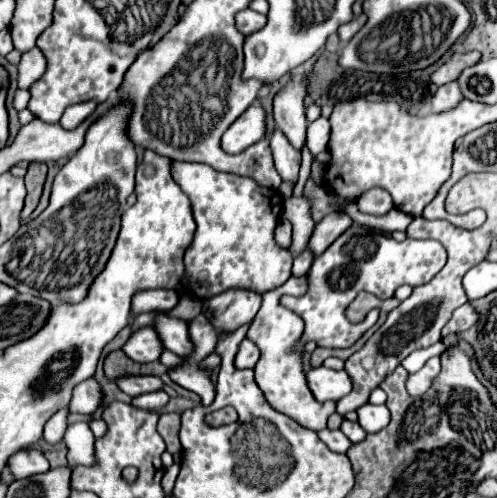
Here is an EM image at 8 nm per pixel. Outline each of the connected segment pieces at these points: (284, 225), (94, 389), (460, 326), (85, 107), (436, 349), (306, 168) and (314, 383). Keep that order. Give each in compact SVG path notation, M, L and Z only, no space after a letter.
M282 218L276 226L276 242L282 246L282 248L288 248L290 244L290 238L292 238L292 226L288 224L286 218Z
M92 376L74 388L68 408L72 414L94 414L102 406L102 398L102 388L98 380Z
M466 302L464 306L460 306L454 316L450 318L450 322L444 326L444 332L442 336L448 336L448 334L458 334L458 332L466 332L470 326L474 326L474 322L480 320L480 314L472 308L470 302Z
M84 102L84 104L76 104L76 106L70 106L70 108L66 108L66 112L62 114L62 118L60 118L60 124L62 124L62 128L66 128L66 130L72 130L72 128L76 128L80 122L84 122L94 110L96 110L96 102Z
M436 342L434 346L426 348L426 350L416 350L416 352L412 352L412 354L402 362L402 366L404 366L410 374L414 374L414 372L418 372L418 370L426 364L428 358L432 358L432 356L440 356L444 348L446 348L446 346L444 346L442 342Z
M308 148L302 152L302 168L300 168L300 180L298 180L298 184L296 184L296 190L294 190L293 197L302 196L302 190L304 190L304 184L306 184L306 180L310 178L310 152L308 152Z
M318 366L318 368L312 368L306 374L306 378L314 398L320 402L326 402L326 400L338 402L340 398L348 396L348 392L352 392L352 380L346 370L332 370L326 366Z

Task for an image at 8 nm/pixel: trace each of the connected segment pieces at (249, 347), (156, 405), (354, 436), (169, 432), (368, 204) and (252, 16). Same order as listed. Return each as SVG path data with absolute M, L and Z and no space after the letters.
M244 338L240 344L240 350L236 354L236 366L238 368L254 368L256 360L258 360L258 348Z
M160 390L160 392L152 392L152 394L144 394L144 396L134 398L132 406L138 406L148 412L158 412L168 404L168 400L170 400L170 396L164 390Z
M344 418L344 422L342 422L342 426L340 426L340 430L350 438L350 442L362 442L364 440L364 436L366 436L366 432L362 430L362 426L358 424L358 422L350 422L350 420L346 420Z
M162 414L158 420L158 434L166 442L166 450L170 454L176 454L182 450L180 440L178 440L178 430L180 430L180 414Z
M370 188L358 198L358 208L360 212L366 212L366 214L384 216L394 208L394 202L384 188Z
M242 10L236 14L236 28L244 34L250 36L258 30L262 30L266 26L266 16L264 14L256 14L254 10Z

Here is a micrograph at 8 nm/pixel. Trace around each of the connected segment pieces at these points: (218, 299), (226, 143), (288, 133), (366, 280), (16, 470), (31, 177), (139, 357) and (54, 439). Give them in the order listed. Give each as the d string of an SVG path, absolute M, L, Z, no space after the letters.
M232 288L224 294L214 296L202 302L202 311L214 328L219 332L228 332L240 324L250 322L262 304L262 294L244 288Z
M254 102L222 136L222 148L228 154L240 154L252 142L266 136L266 110Z
M294 76L294 80L274 98L274 120L296 150L306 146L306 116L304 116L304 96L306 84L304 76Z
M354 224L338 240L334 240L324 254L314 258L314 264L308 272L308 292L300 298L282 296L280 304L284 308L290 308L304 320L306 328L302 344L314 340L318 346L324 348L350 348L368 328L376 324L380 312L378 308L374 308L362 322L348 322L344 310L356 298L358 292L366 290L376 294L380 300L388 300L394 296L394 290L402 284L426 284L442 270L444 264L446 250L440 242L410 238L406 238L404 242L396 242L392 236Z
M24 450L24 452L16 452L16 456L12 456L12 460L8 462L12 468L12 474L16 478L26 478L32 474L40 474L40 472L48 472L48 460L44 458L44 454L40 450Z
M42 162L30 164L28 174L26 174L28 196L26 196L26 206L22 210L22 220L26 220L34 212L34 208L38 206L38 200L42 196L42 188L44 188L44 182L46 182L46 164L42 164Z
M140 328L138 332L134 332L128 338L128 342L122 346L122 350L134 362L158 362L164 352L164 344L152 328Z
M62 408L46 422L46 426L44 426L44 440L48 444L58 444L64 438L66 428L68 428L68 408Z

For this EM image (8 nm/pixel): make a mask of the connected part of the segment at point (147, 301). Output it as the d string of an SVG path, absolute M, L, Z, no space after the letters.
M138 290L132 298L132 314L138 316L152 310L170 310L176 302L178 294L174 294L174 290Z

